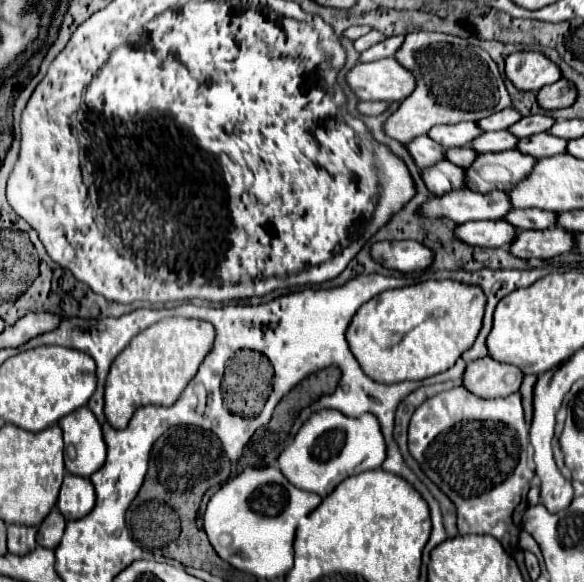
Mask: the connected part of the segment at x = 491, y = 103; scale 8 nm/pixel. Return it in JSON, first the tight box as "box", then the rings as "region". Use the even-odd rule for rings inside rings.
{"box":[384,31,512,143],"region":[[[412,31],[406,35],[394,59],[416,77],[416,89],[400,101],[398,109],[384,121],[384,133],[400,143],[426,135],[428,129],[438,123],[478,121],[512,105],[494,59],[482,47],[470,45],[462,37]]]}

